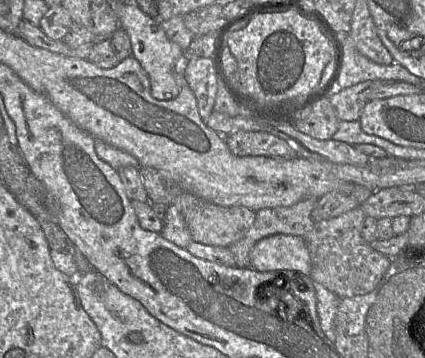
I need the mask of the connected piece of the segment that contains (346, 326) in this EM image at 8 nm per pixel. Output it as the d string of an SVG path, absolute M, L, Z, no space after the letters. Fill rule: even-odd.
M313 280L313 286L321 329L331 342L335 341L336 331L348 335L365 332L366 315L378 289L365 295L340 299L317 281Z

